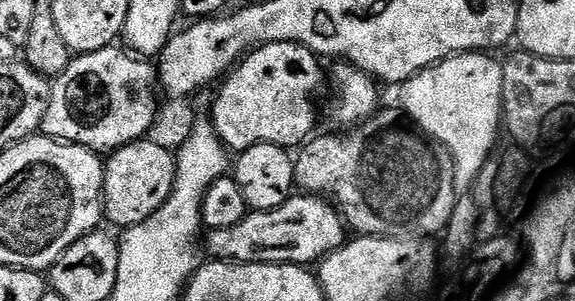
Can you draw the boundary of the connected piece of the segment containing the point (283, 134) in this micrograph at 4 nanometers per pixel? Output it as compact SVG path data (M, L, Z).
M268 42L265 46L248 51L216 87L217 95L213 98L213 131L219 136L226 151L240 152L255 144L296 148L306 141L314 133L313 124L317 118L317 110L309 99L309 93L323 82L321 62L322 59L301 42Z

